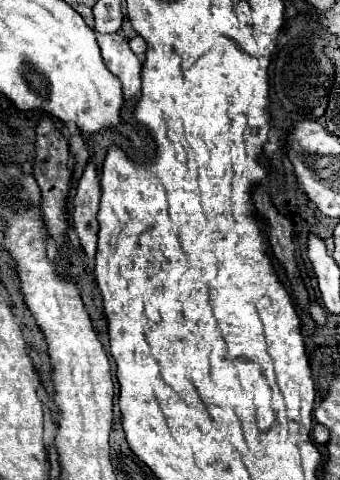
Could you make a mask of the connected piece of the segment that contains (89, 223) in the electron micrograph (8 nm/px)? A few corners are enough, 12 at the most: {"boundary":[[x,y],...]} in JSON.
{"boundary":[[88,165],[72,199],[72,221],[94,267],[100,181]]}

